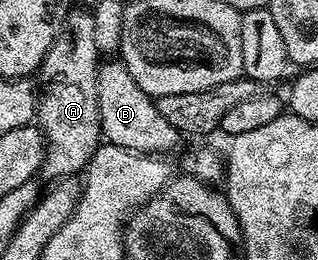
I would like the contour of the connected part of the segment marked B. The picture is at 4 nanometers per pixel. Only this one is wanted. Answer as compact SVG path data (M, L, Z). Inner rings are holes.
M112 58L101 63L98 74L98 106L100 107L100 130L109 144L117 144L131 152L145 154L168 154L182 141L182 134L158 114L155 99L144 93L142 86L134 82L127 68L119 59Z

